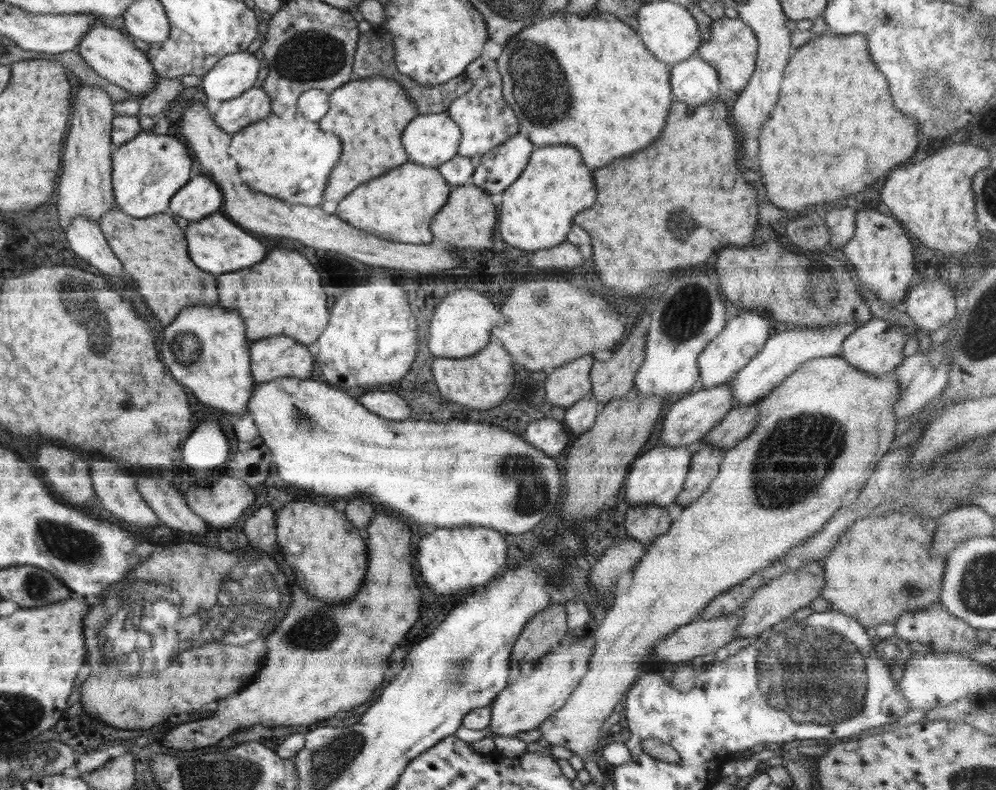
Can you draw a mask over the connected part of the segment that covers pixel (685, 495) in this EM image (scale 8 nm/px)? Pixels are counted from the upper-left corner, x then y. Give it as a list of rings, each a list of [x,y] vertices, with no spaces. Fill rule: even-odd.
[[[703,444],[692,455],[691,466],[686,475],[683,489],[678,493],[675,503],[687,507],[696,502],[715,480],[725,451],[712,444]]]

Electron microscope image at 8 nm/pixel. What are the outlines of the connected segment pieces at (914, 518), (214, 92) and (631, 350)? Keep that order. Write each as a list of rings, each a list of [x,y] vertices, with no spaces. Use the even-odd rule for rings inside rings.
[[[902,511],[856,520],[823,560],[823,580],[826,583],[820,597],[828,600],[832,609],[855,618],[868,630],[874,630],[878,624],[895,624],[902,614],[934,604],[940,598],[946,568],[946,557],[930,556],[936,525],[936,518],[922,518],[918,514]]]
[[[248,50],[221,58],[202,78],[208,110],[215,114],[225,100],[236,98],[254,87],[263,64]]]
[[[640,324],[632,326],[628,338],[622,346],[618,346],[607,354],[603,360],[594,360],[591,366],[591,396],[601,406],[614,398],[622,398],[629,394],[635,386],[635,376],[643,363],[645,336],[647,331],[640,329]]]

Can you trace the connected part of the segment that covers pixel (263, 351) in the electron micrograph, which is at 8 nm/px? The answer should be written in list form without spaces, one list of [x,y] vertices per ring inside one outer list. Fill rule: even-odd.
[[[272,336],[250,343],[250,372],[255,384],[278,378],[308,379],[315,364],[308,347],[296,343],[290,336]]]

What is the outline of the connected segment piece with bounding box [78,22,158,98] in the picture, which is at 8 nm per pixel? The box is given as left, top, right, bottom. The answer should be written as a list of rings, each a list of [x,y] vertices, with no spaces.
[[[107,22],[94,23],[94,27],[90,27],[90,31],[82,36],[78,50],[80,50],[80,56],[98,75],[106,77],[108,81],[134,95],[140,95],[140,98],[147,96],[156,85],[158,75],[155,74],[147,54],[138,49],[128,35],[110,27]]]

